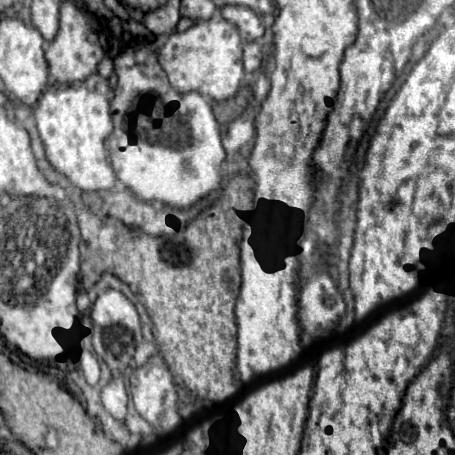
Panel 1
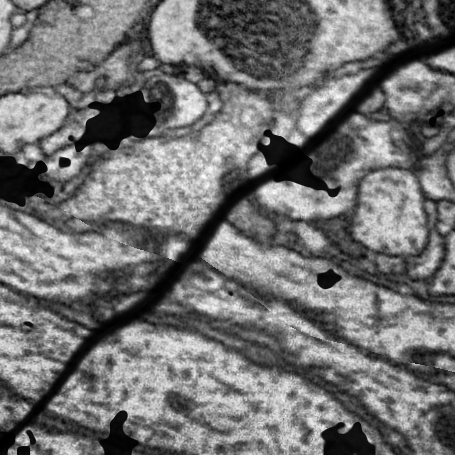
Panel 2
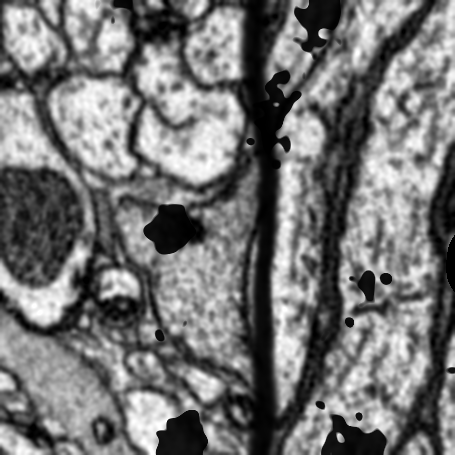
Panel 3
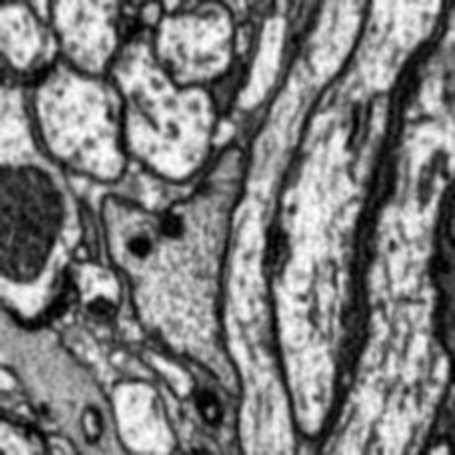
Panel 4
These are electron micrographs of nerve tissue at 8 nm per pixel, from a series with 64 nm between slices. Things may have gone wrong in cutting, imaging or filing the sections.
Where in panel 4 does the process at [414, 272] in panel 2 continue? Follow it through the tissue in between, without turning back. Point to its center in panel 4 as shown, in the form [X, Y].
[235, 0]

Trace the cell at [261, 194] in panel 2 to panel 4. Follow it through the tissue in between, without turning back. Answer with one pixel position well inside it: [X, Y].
[170, 128]

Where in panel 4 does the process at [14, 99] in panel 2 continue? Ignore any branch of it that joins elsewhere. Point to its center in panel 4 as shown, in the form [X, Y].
[144, 429]

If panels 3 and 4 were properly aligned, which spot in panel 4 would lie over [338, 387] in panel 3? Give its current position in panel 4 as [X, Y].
[366, 388]

